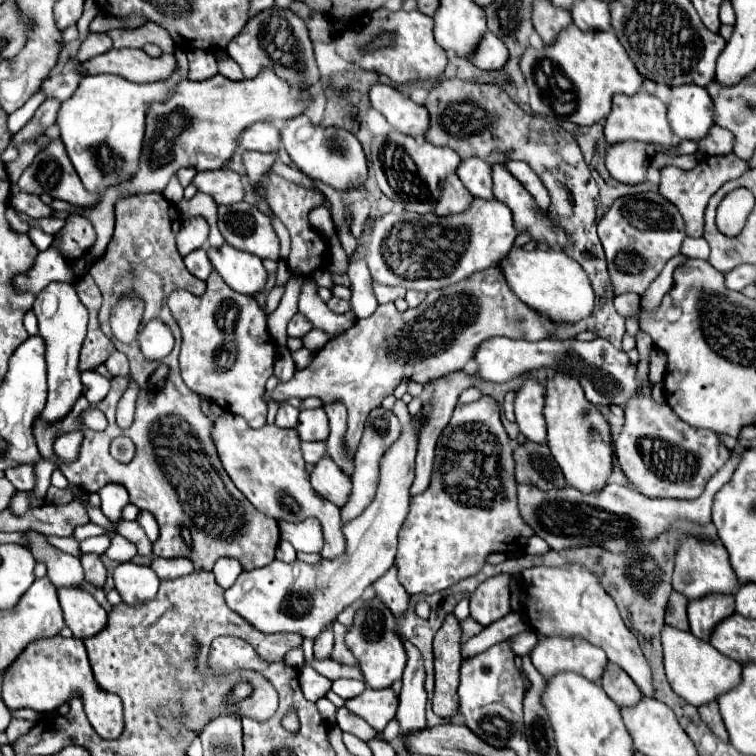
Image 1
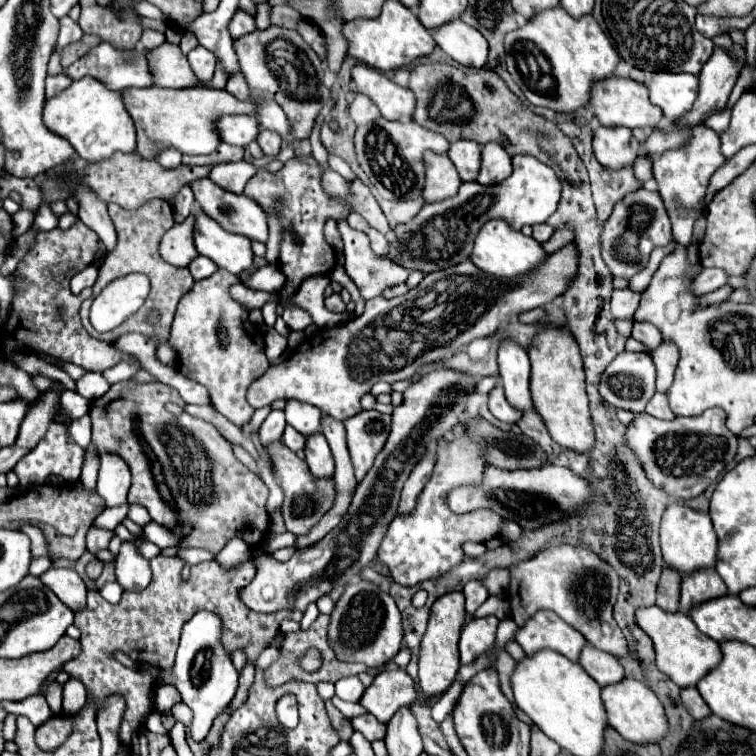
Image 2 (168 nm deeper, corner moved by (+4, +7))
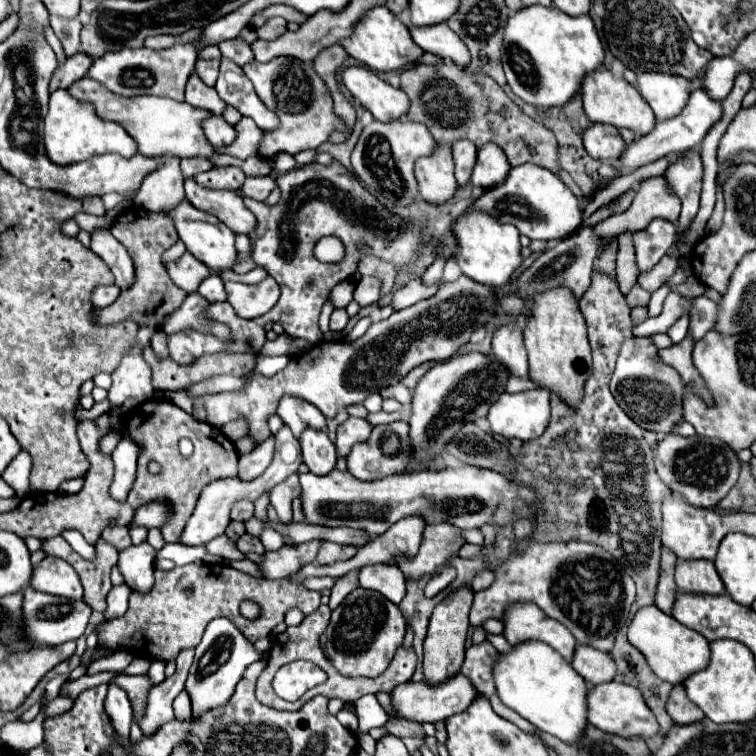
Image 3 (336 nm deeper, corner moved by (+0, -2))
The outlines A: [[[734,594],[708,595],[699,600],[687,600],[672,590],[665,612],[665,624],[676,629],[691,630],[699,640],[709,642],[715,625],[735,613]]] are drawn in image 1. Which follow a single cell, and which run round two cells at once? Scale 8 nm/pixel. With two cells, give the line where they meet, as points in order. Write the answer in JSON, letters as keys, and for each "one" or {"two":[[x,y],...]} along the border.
{"A":{"two":[[689,600],[686,604],[686,615],[690,629]]}}

